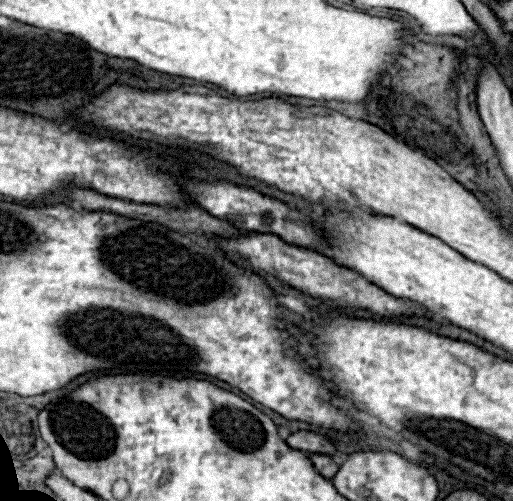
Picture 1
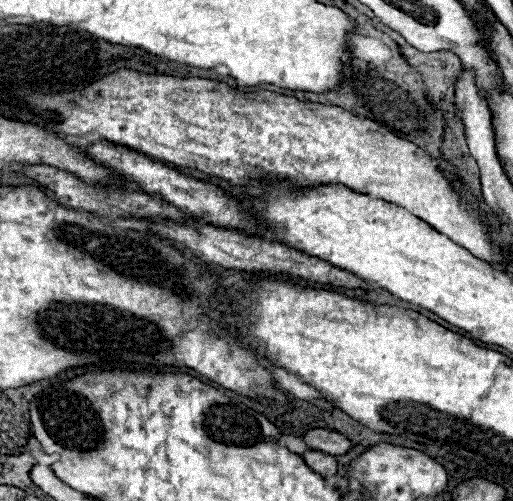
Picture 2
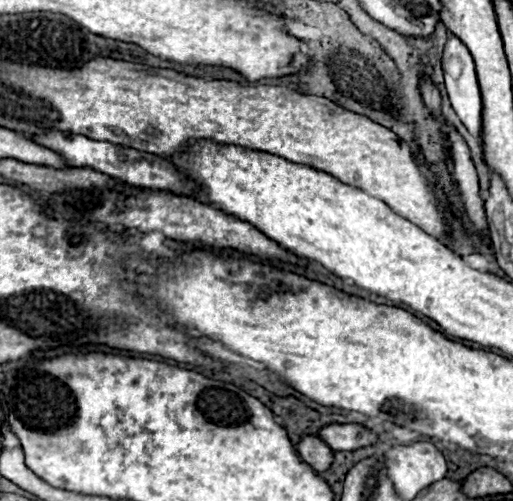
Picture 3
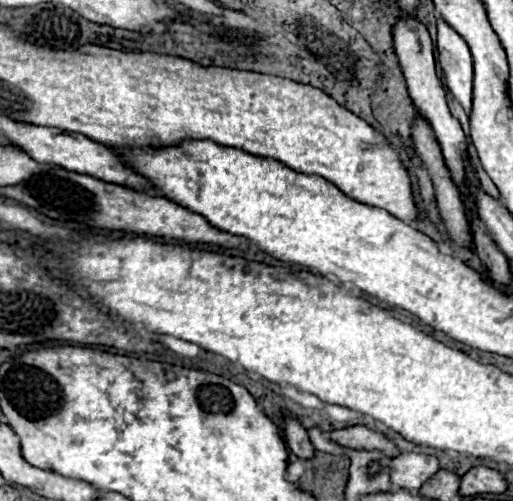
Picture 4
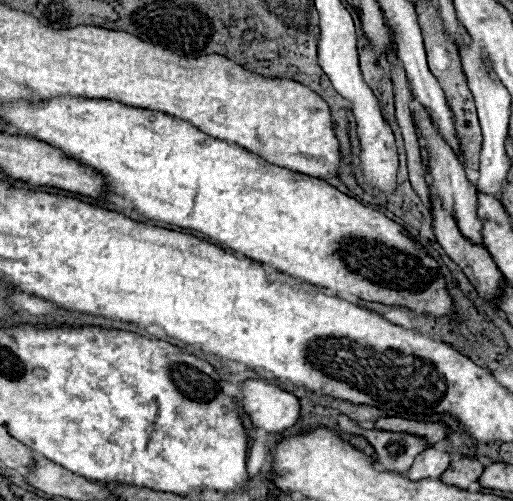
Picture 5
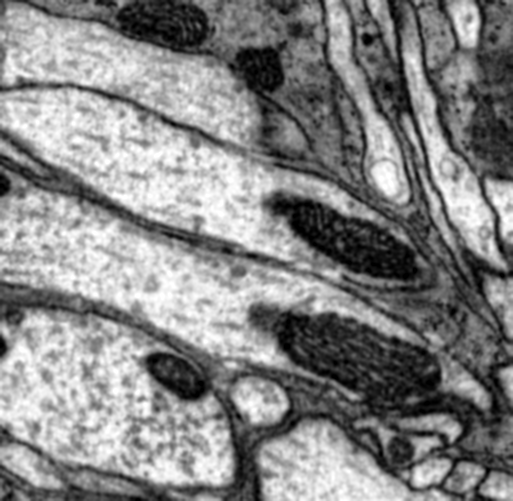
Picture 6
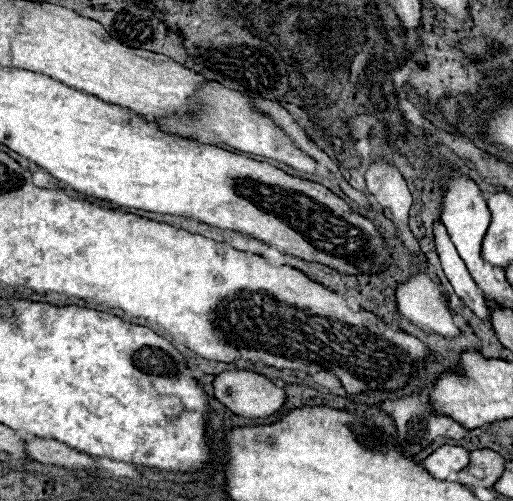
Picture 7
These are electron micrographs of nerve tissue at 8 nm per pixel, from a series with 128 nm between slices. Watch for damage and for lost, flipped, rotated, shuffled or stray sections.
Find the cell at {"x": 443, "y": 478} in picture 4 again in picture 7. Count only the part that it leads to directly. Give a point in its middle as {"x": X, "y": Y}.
{"x": 486, "y": 467}

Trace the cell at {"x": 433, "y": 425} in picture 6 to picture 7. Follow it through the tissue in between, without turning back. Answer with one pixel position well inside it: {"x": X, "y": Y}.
{"x": 482, "y": 390}

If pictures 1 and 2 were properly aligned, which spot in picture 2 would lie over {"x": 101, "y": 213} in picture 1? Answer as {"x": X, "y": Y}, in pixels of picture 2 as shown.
{"x": 96, "y": 212}

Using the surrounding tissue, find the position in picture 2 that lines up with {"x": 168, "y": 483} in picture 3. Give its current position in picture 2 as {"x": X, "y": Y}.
{"x": 171, "y": 492}

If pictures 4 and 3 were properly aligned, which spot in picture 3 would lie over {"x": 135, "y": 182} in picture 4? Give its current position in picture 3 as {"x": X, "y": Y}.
{"x": 132, "y": 171}

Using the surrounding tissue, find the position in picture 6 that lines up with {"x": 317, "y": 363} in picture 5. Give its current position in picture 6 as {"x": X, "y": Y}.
{"x": 315, "y": 358}

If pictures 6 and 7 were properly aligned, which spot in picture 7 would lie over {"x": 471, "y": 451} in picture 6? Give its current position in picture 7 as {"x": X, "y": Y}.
{"x": 480, "y": 445}

